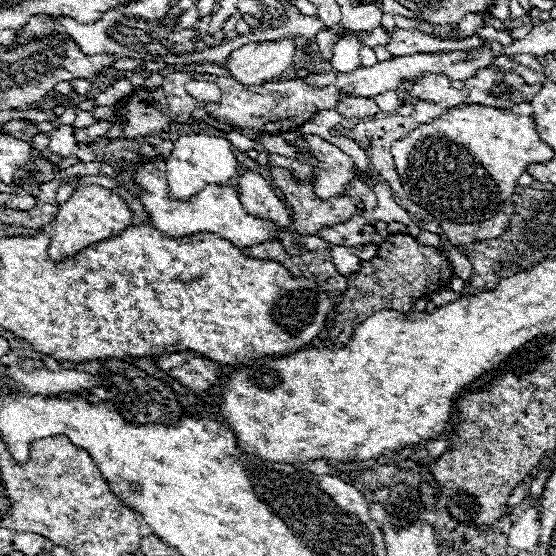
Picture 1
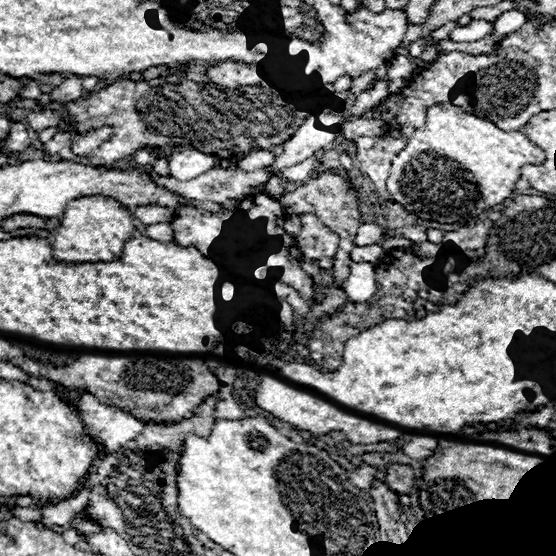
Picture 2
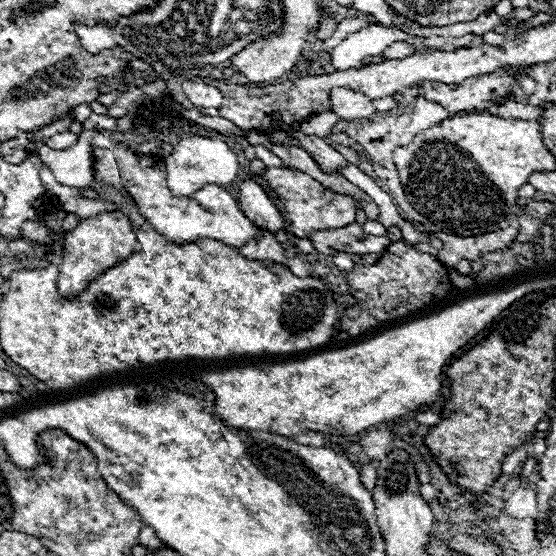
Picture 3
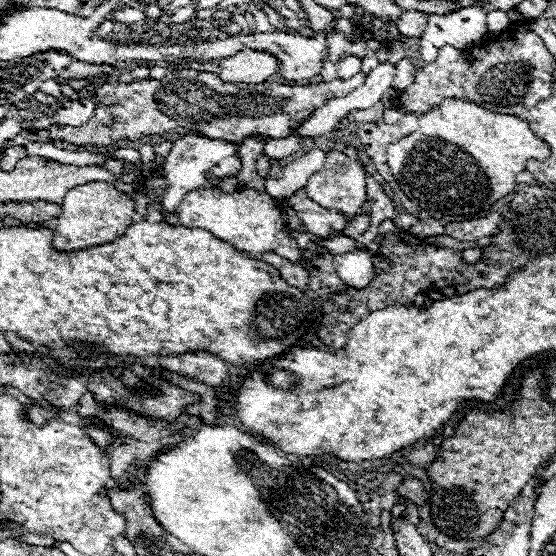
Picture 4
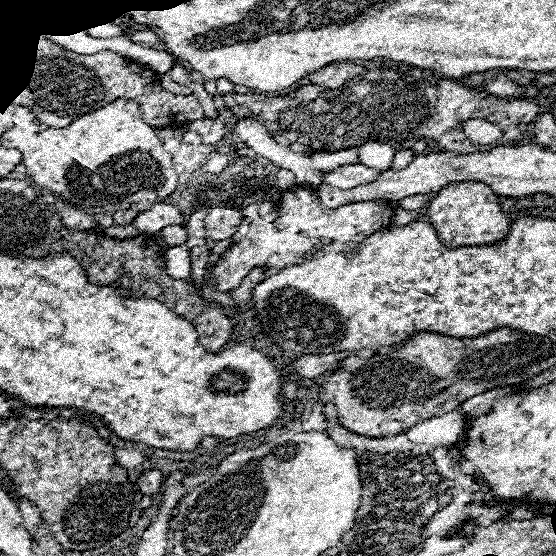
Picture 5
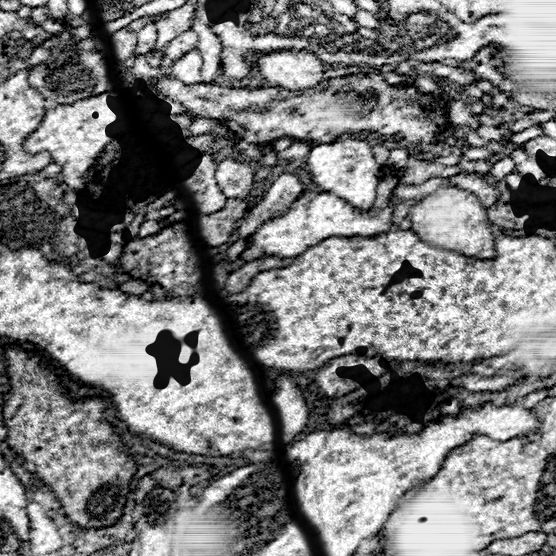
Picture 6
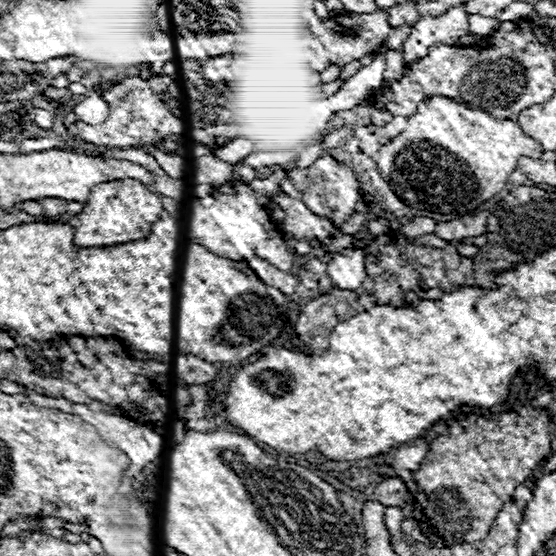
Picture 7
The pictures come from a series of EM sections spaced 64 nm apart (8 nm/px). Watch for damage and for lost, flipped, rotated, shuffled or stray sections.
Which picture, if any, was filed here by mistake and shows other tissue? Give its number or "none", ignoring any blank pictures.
none

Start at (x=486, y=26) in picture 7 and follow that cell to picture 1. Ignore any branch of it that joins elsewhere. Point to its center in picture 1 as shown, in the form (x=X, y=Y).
(x=501, y=11)

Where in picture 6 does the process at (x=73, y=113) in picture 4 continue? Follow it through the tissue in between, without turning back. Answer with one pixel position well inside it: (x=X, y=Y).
(x=458, y=115)

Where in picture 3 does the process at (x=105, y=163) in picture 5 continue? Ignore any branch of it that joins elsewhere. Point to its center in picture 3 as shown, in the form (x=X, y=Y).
(x=467, y=173)

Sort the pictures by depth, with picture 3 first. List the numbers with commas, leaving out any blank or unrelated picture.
3, 1, 6, 4, 7, 2, 5

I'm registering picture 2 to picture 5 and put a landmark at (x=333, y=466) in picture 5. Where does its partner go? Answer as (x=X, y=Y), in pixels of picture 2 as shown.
(x=214, y=456)

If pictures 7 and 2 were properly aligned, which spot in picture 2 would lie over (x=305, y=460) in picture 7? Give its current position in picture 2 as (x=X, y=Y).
(x=324, y=444)

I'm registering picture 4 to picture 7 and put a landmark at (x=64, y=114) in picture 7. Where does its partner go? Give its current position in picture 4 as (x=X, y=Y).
(x=45, y=115)

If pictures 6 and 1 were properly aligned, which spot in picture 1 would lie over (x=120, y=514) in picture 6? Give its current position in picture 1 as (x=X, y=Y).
(x=444, y=518)

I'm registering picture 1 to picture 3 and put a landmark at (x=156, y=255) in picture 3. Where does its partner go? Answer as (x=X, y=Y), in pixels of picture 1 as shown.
(x=156, y=251)

